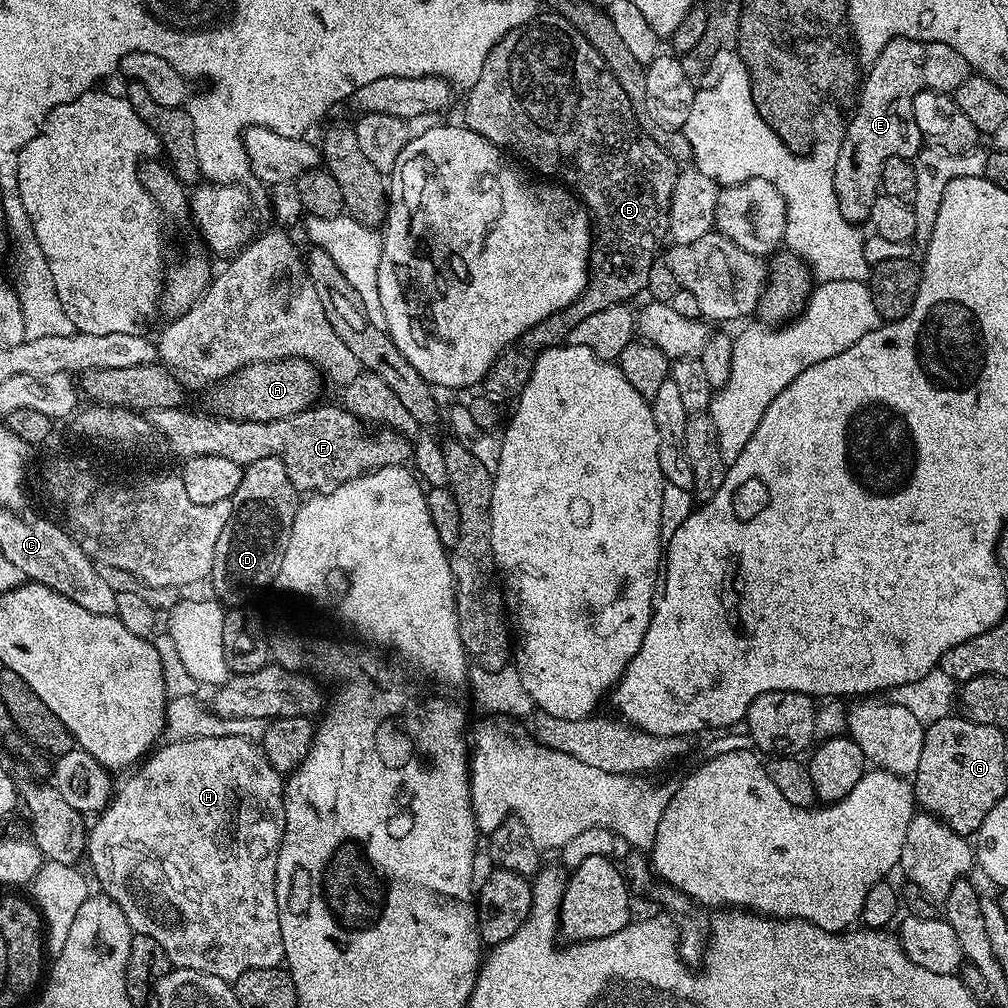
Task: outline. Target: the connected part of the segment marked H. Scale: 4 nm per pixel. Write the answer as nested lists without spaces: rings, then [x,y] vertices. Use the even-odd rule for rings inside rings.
[[[223,736],[223,737],[222,737],[222,738],[202,738],[202,737],[196,737],[196,738],[194,738],[194,739],[193,739],[193,740],[188,740],[188,741],[180,741],[180,742],[174,742],[174,743],[173,743],[173,744],[164,744],[164,745],[163,745],[163,746],[160,746],[160,747],[157,747],[157,748],[156,748],[156,749],[155,749],[155,751],[153,751],[153,752],[152,752],[152,753],[151,753],[151,755],[149,755],[149,756],[148,756],[148,757],[147,757],[147,759],[145,759],[145,760],[144,760],[144,761],[143,761],[143,763],[141,763],[141,764],[140,764],[140,765],[139,765],[139,767],[137,767],[137,768],[136,768],[136,769],[135,769],[135,771],[133,771],[133,772],[132,772],[132,773],[131,773],[131,775],[132,775],[132,774],[133,774],[133,776],[132,776],[132,777],[130,777],[130,778],[129,778],[129,780],[128,780],[128,781],[126,781],[126,782],[125,782],[125,784],[124,784],[124,785],[122,785],[122,786],[121,786],[121,788],[120,788],[120,785],[119,785],[119,787],[117,787],[117,788],[116,788],[116,789],[115,789],[115,792],[114,792],[114,795],[113,795],[113,797],[112,797],[112,799],[111,799],[111,800],[109,800],[109,802],[108,802],[108,806],[107,806],[107,808],[105,808],[105,809],[104,809],[104,811],[103,811],[103,812],[101,812],[101,813],[99,813],[99,815],[97,815],[97,816],[96,816],[96,817],[95,817],[95,820],[96,820],[96,825],[94,825],[94,826],[93,826],[93,828],[92,828],[92,825],[91,825],[91,828],[90,828],[90,831],[89,831],[89,832],[88,832],[88,846],[87,846],[87,849],[86,849],[86,860],[89,860],[89,862],[90,862],[90,863],[92,863],[92,872],[93,872],[93,873],[92,873],[92,872],[91,872],[91,875],[92,875],[92,876],[93,876],[93,877],[94,877],[94,880],[95,880],[95,876],[94,876],[94,875],[96,875],[96,880],[97,880],[97,882],[98,882],[98,883],[100,883],[100,884],[101,884],[101,886],[102,886],[102,887],[104,887],[104,888],[101,888],[101,889],[104,889],[104,890],[106,890],[106,894],[107,894],[107,895],[108,895],[108,896],[109,896],[109,897],[110,897],[110,899],[112,899],[112,900],[113,900],[113,901],[114,901],[114,902],[118,902],[118,906],[119,906],[119,907],[120,907],[120,909],[121,909],[121,910],[122,910],[122,914],[126,914],[126,922],[130,922],[130,926],[131,926],[131,927],[132,927],[132,930],[133,930],[133,933],[135,933],[135,935],[138,935],[138,936],[145,936],[145,937],[146,937],[146,938],[154,938],[154,942],[158,942],[158,946],[162,946],[162,947],[163,947],[163,948],[164,948],[164,949],[165,949],[165,950],[166,950],[166,954],[167,954],[167,955],[168,955],[168,962],[169,962],[169,965],[172,965],[172,966],[175,966],[175,967],[178,967],[178,968],[189,968],[189,969],[190,969],[190,970],[198,970],[198,971],[199,971],[199,972],[205,972],[205,973],[206,973],[206,974],[210,974],[210,975],[211,975],[211,976],[217,976],[217,977],[218,977],[218,978],[222,978],[222,979],[223,979],[223,980],[226,980],[226,981],[229,981],[229,982],[234,982],[234,981],[235,981],[235,980],[236,980],[236,979],[237,979],[237,978],[239,978],[239,977],[240,977],[240,976],[241,976],[241,975],[242,975],[242,974],[246,974],[246,970],[262,970],[262,969],[263,969],[263,968],[275,968],[275,967],[277,967],[277,965],[279,965],[279,964],[280,964],[280,963],[281,963],[281,961],[283,961],[283,960],[284,960],[284,943],[283,943],[283,942],[282,942],[282,926],[278,926],[278,898],[277,898],[277,897],[276,897],[276,863],[277,863],[277,862],[278,862],[278,854],[279,854],[279,853],[280,853],[280,847],[281,847],[281,846],[282,846],[282,838],[283,838],[283,837],[284,837],[284,785],[285,785],[285,783],[286,783],[286,780],[285,780],[285,777],[284,777],[284,776],[283,776],[283,775],[281,775],[281,773],[278,773],[278,772],[276,772],[276,771],[275,771],[275,770],[274,770],[274,766],[270,766],[270,762],[269,762],[269,761],[268,761],[268,760],[267,760],[267,758],[265,758],[265,757],[264,757],[264,753],[263,753],[263,751],[261,751],[261,749],[260,749],[260,748],[259,748],[259,747],[257,747],[257,745],[256,745],[256,748],[255,748],[255,746],[254,746],[254,745],[252,745],[252,744],[255,744],[255,743],[253,743],[253,741],[252,741],[252,740],[251,740],[251,739],[248,739],[248,738],[245,738],[245,737],[243,737],[243,736]],[[170,844],[172,844],[172,846],[174,846],[174,844],[176,844],[176,854],[184,854],[184,878],[182,878],[182,880],[190,880],[190,878],[186,878],[186,876],[192,876],[192,882],[172,882],[172,880],[168,880],[168,876],[166,876],[166,874],[164,874],[164,872],[162,872],[162,864],[164,864],[164,866],[168,866],[168,862],[166,862],[166,860],[170,860],[170,858],[166,858],[166,856],[168,856],[168,854],[174,854],[174,848],[170,848]],[[142,846],[146,846],[146,856],[148,856],[148,860],[150,860],[150,862],[152,862],[152,858],[156,858],[156,860],[158,860],[158,864],[152,864],[152,868],[154,868],[154,872],[158,872],[158,876],[160,876],[160,878],[158,878],[158,880],[164,880],[164,882],[158,882],[158,892],[160,892],[160,890],[162,890],[162,888],[164,888],[164,894],[168,894],[168,896],[164,896],[164,900],[168,900],[168,902],[170,902],[170,906],[174,906],[174,904],[176,904],[176,906],[180,906],[180,908],[182,908],[182,910],[180,910],[180,908],[178,908],[178,910],[176,910],[176,908],[172,908],[172,910],[170,910],[170,908],[164,908],[164,910],[166,910],[166,912],[144,912],[144,898],[140,898],[140,906],[134,906],[134,900],[132,900],[132,898],[130,898],[130,894],[126,894],[126,876],[128,876],[128,878],[132,878],[132,876],[138,876],[138,872],[136,872],[136,870],[134,870],[134,868],[132,868],[132,866],[134,866],[134,864],[136,864],[136,862],[126,862],[126,858],[130,858],[130,860],[136,860],[136,858],[140,858],[140,864],[142,864]]]

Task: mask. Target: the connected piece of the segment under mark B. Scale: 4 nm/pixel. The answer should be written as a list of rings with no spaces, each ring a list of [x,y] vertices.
[[[544,15],[548,16],[542,17],[541,20],[525,19],[492,47],[486,62],[482,66],[482,74],[478,74],[478,78],[473,82],[472,87],[467,89],[465,96],[468,97],[464,100],[463,120],[467,128],[482,134],[482,138],[486,138],[491,144],[497,144],[501,150],[507,150],[509,153],[512,151],[513,154],[511,153],[511,155],[513,157],[521,156],[529,164],[529,166],[527,165],[529,169],[537,168],[541,172],[541,174],[539,173],[541,177],[559,178],[563,181],[579,197],[594,221],[594,247],[588,269],[588,284],[584,288],[583,294],[573,304],[566,306],[560,312],[554,313],[549,320],[542,321],[541,324],[537,324],[532,329],[530,339],[532,339],[532,344],[536,347],[536,350],[563,345],[568,339],[570,330],[574,330],[574,326],[578,326],[578,322],[582,322],[582,318],[590,318],[590,314],[598,314],[598,310],[606,310],[615,304],[631,301],[631,296],[636,296],[639,292],[643,293],[647,289],[650,266],[657,263],[658,260],[656,251],[660,248],[660,239],[665,239],[668,236],[668,207],[674,190],[674,182],[678,175],[676,161],[669,158],[662,150],[662,146],[658,146],[658,142],[654,142],[641,130],[640,124],[636,121],[632,104],[628,101],[626,90],[622,90],[622,86],[618,86],[618,78],[614,78],[612,71],[605,68],[604,60],[598,54],[598,50],[594,50],[594,46],[590,46],[590,42],[586,42],[586,38],[582,38],[582,34],[578,34],[578,30],[574,30],[574,26],[570,26],[570,22],[566,22],[564,16]]]

